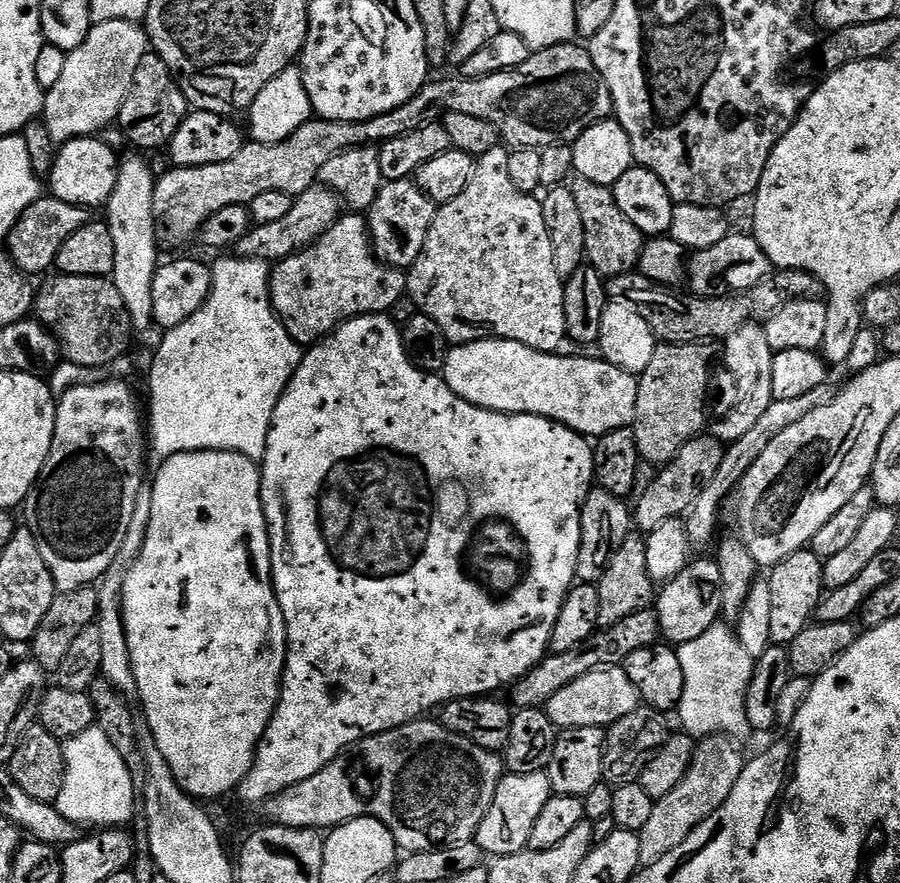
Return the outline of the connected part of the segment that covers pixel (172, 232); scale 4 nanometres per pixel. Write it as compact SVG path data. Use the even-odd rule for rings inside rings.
M576 42L533 51L522 66L514 66L509 72L455 79L433 79L422 85L410 102L402 102L402 106L369 120L334 122L313 118L277 144L241 143L238 154L226 158L226 162L197 168L169 167L169 172L157 179L154 190L157 225L163 235L165 232L176 240L188 240L199 233L215 212L231 204L248 206L258 194L267 192L301 196L319 181L322 166L340 152L402 138L410 130L439 121L445 112L470 114L470 118L490 122L505 145L539 149L551 144L571 145L591 124L613 115L612 95L602 74L598 74L587 47L579 48Z

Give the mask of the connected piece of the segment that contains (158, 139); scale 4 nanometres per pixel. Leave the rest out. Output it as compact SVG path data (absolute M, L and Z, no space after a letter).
M149 54L142 58L142 62L138 62L138 70L134 70L132 85L120 107L118 128L124 131L125 138L136 147L133 149L163 149L189 111L188 99L176 85L176 78L166 66L166 62L162 62L158 55Z

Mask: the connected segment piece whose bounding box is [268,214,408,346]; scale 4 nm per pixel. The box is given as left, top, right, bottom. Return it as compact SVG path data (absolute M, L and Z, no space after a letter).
M344 214L340 219L334 222L334 226L330 226L330 230L326 230L326 234L322 234L316 240L315 244L311 244L309 248L304 248L301 252L295 252L293 256L288 256L284 260L279 261L271 269L270 279L268 281L268 292L272 295L272 309L276 312L276 317L284 323L284 328L290 334L290 338L294 338L297 344L301 346L311 346L319 344L324 337L336 331L341 324L345 324L347 320L353 320L356 316L374 316L377 314L386 314L391 306L402 298L408 291L408 277L401 269L391 268L388 264L376 259L376 253L372 250L372 238L368 234L368 221L360 214Z

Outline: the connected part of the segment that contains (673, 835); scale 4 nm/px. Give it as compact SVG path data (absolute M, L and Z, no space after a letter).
M705 736L696 745L696 750L692 754L692 761L686 770L686 778L666 794L666 798L656 801L654 814L650 814L650 822L640 833L640 862L647 866L658 862L670 850L682 846L686 838L699 826L703 820L718 806L730 798L730 790L734 790L734 782L742 774L746 763L746 756L736 749L737 741L726 736Z

